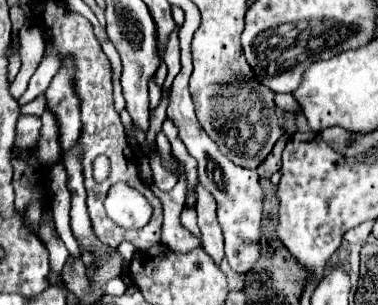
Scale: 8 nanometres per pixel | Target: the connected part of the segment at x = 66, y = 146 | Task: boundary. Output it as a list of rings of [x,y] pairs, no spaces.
[[[61,66],[45,92],[47,110],[57,118],[61,156],[69,154],[81,134],[81,102],[77,102],[73,86],[69,86],[69,78],[73,78],[73,70],[69,70],[69,66]]]

